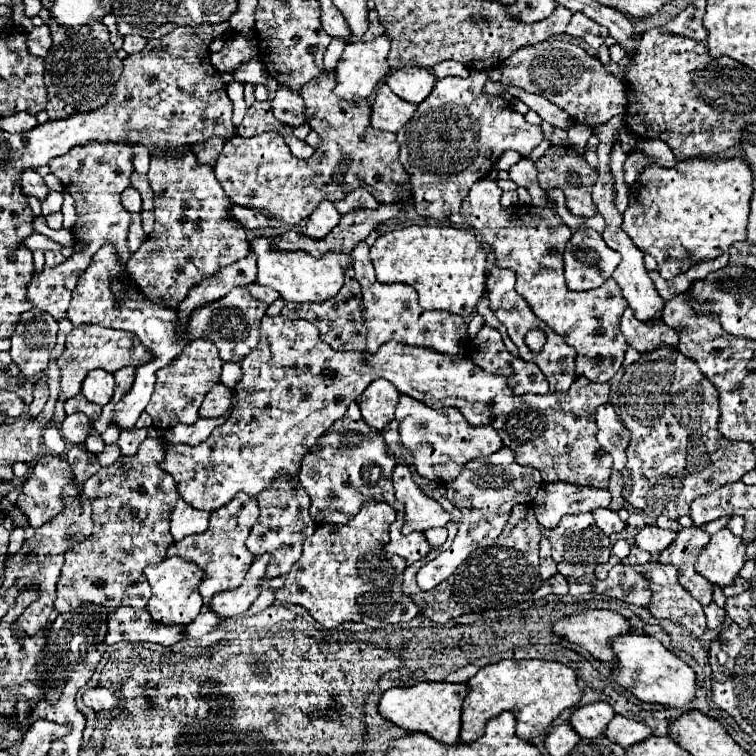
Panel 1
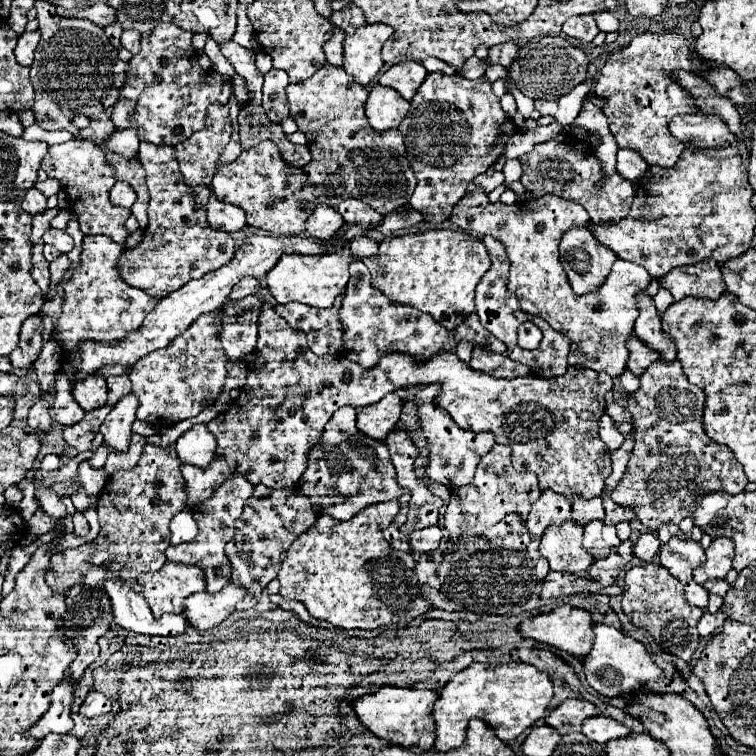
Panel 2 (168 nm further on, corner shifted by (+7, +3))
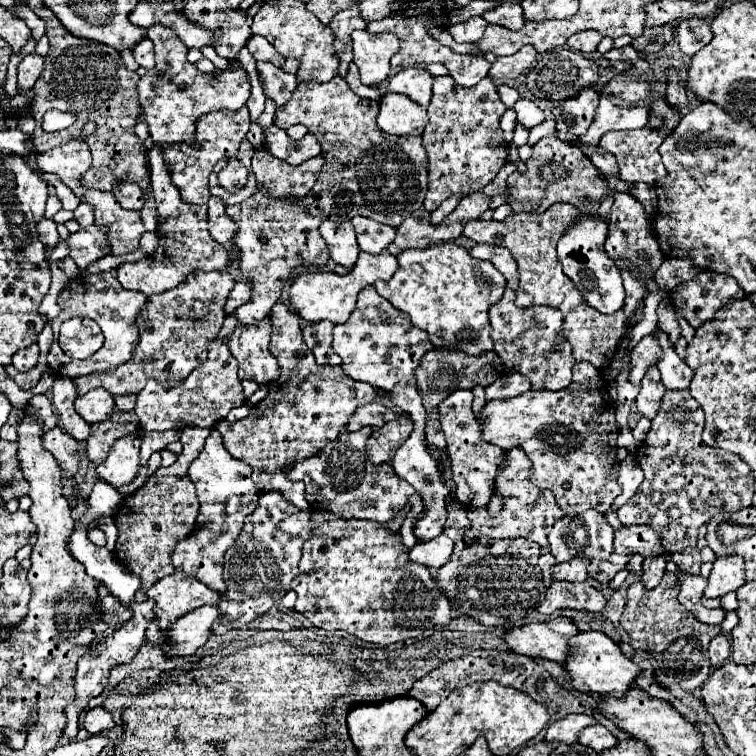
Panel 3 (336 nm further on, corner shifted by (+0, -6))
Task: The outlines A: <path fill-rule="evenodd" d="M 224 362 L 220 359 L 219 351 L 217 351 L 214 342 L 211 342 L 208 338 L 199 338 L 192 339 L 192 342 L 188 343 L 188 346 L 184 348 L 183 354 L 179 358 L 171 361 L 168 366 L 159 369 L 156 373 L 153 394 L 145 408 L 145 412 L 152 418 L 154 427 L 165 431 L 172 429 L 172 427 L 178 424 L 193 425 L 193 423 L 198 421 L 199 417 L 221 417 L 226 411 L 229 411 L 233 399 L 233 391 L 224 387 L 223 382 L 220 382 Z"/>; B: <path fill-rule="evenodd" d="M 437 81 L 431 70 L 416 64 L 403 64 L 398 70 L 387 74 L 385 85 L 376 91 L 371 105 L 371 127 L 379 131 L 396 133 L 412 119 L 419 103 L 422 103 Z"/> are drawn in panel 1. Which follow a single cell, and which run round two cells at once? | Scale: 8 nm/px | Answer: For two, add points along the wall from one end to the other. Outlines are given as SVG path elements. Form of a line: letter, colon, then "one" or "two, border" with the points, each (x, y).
A: two, border (219, 382), (216, 382), (204, 396), (198, 409), (200, 416)
B: two, border (385, 85), (395, 94), (417, 105)

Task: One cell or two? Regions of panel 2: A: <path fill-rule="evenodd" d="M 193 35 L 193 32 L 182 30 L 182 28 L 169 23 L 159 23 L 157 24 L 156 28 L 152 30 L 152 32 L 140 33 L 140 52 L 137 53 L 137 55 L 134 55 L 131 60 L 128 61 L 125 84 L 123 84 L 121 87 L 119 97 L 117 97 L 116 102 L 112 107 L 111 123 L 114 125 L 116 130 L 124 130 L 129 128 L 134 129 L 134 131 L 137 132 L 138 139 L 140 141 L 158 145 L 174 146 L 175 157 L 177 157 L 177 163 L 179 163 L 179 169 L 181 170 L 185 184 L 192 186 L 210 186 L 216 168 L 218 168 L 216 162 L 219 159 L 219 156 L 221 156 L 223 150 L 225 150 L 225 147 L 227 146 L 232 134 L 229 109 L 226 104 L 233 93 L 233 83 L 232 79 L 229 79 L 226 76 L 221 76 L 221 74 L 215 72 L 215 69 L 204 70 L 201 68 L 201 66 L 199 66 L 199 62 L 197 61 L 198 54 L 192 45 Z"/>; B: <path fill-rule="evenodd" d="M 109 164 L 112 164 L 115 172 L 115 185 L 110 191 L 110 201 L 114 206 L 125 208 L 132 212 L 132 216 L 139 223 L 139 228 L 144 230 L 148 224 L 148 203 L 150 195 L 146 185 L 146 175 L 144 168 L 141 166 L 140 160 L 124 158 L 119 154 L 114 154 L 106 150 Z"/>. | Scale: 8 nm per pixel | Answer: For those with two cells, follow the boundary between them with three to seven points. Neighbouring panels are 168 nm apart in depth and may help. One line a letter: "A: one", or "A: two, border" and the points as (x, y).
A: two, border (225, 104), (214, 103), (207, 110), (202, 128), (195, 130), (174, 147)
B: two, border (116, 181), (125, 181), (134, 191), (135, 200), (130, 209)

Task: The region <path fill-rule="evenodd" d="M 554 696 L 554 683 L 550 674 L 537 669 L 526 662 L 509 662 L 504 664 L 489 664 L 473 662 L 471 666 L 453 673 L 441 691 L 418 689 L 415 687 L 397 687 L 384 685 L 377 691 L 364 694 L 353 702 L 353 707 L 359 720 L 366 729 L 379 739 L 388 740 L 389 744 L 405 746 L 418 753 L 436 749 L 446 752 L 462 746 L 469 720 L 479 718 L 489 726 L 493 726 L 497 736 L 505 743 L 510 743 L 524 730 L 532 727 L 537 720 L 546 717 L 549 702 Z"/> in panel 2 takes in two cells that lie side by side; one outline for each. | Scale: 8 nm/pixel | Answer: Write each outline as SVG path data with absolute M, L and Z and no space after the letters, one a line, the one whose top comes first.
M473 662L464 670L453 673L445 687L439 691L439 698L434 706L434 749L446 752L462 746L469 720L473 718L479 718L493 726L500 740L509 744L537 720L546 717L553 696L554 683L551 675L532 664L509 662L494 665Z
M384 685L377 691L357 698L357 701L353 702L353 707L366 729L379 739L421 753L432 750L435 746L434 706L438 698L439 691L435 690Z

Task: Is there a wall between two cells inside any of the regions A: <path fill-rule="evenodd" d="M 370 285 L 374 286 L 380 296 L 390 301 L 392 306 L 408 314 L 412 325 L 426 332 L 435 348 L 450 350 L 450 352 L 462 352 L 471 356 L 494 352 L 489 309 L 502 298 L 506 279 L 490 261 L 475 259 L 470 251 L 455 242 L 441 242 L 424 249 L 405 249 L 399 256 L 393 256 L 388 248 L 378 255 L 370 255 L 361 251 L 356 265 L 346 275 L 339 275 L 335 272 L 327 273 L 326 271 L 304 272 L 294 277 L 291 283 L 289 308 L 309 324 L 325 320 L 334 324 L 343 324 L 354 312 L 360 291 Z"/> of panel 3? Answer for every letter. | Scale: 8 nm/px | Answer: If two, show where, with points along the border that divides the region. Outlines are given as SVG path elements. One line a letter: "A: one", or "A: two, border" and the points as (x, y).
A: two, border (397, 256), (398, 266), (392, 276), (387, 280), (379, 280), (372, 285)

